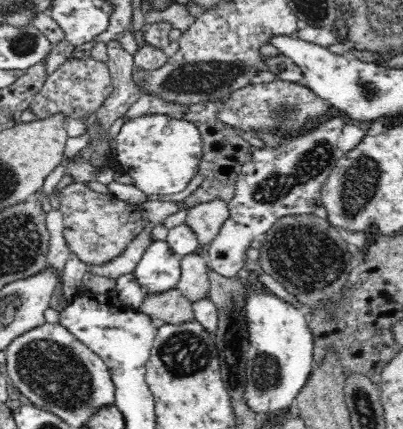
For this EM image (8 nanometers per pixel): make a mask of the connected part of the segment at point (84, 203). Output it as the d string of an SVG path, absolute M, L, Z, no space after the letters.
M72 183L61 190L59 198L64 240L70 251L86 264L102 265L118 257L144 229L141 207L120 201L111 193L98 193Z

